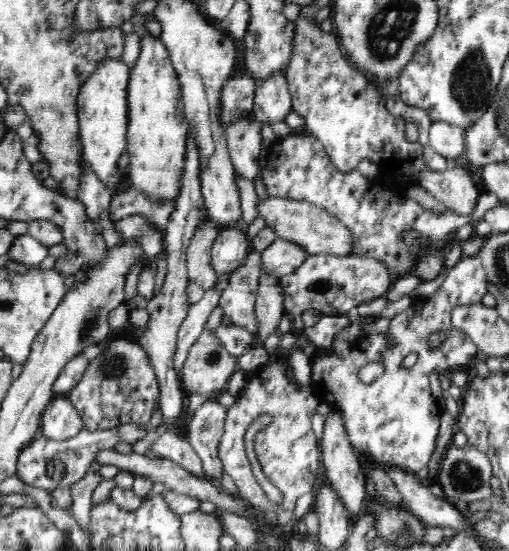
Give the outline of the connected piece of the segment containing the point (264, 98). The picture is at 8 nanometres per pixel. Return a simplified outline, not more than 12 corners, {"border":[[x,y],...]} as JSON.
{"border":[[283,72],[256,86],[252,111],[268,124],[293,112]]}

